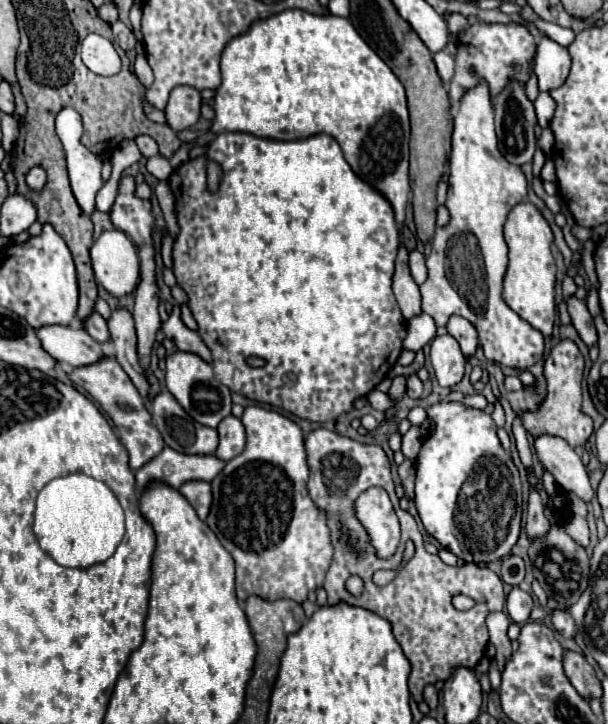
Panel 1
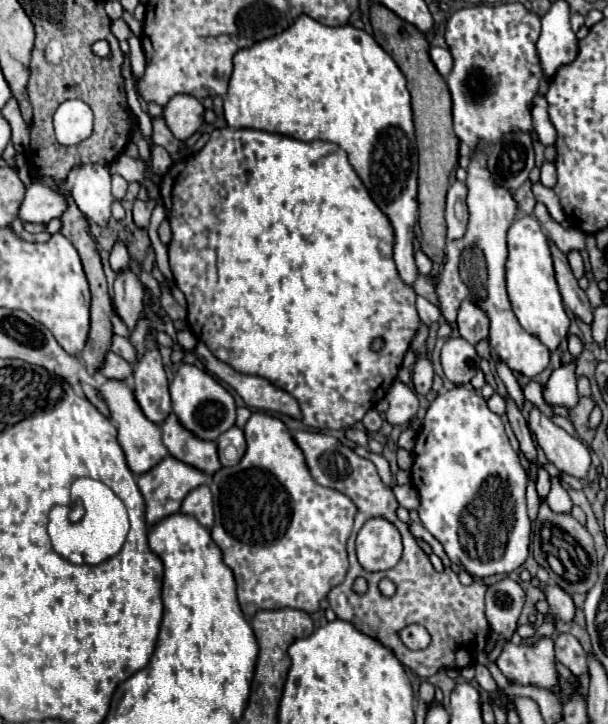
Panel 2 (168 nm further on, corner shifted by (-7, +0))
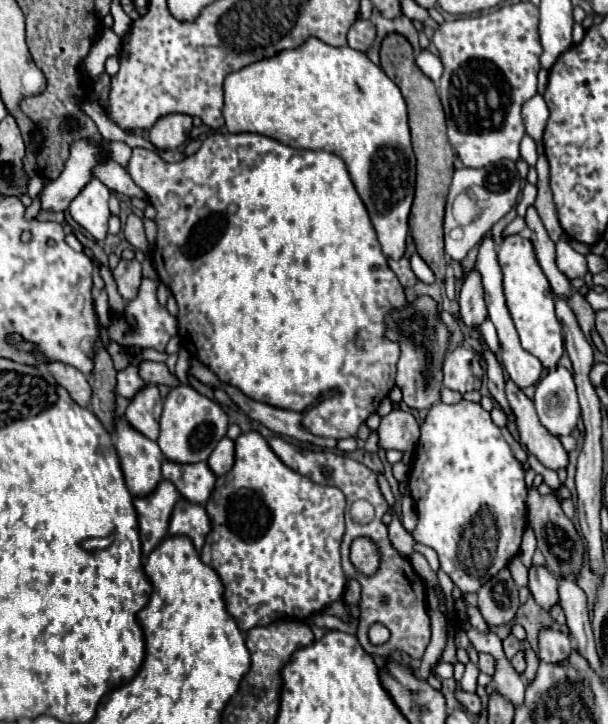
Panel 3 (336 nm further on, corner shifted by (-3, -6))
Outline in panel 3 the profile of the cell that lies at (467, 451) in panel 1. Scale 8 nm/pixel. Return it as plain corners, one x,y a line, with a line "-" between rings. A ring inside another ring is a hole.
460,400
452,406
438,402
428,410
420,430
422,436
414,450
408,476
410,496
418,510
418,526
412,536
416,542
436,550
440,568
450,576
454,586
462,590
462,594
478,592
484,582
488,582
498,570
506,568
508,562
520,552
520,542
526,528
528,496
524,470
502,438
500,428
476,402

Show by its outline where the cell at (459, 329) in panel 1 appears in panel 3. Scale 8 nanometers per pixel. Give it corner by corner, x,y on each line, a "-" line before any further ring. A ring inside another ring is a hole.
470,270
470,274
466,276
460,296
460,314
466,326
480,326
484,322
484,318
488,316
486,312
486,302
484,302
484,288
480,284
480,272

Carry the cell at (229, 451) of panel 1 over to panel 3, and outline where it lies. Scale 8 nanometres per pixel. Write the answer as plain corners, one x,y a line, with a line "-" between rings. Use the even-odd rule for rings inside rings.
222,438
212,456
208,458
208,466
214,472
214,476
226,474
234,466
234,442
230,438

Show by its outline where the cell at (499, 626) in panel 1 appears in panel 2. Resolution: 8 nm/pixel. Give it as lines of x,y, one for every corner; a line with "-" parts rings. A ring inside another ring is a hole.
504,578
488,586
486,620
492,628
492,640
508,642
518,626
518,616
524,604
524,590
518,582

